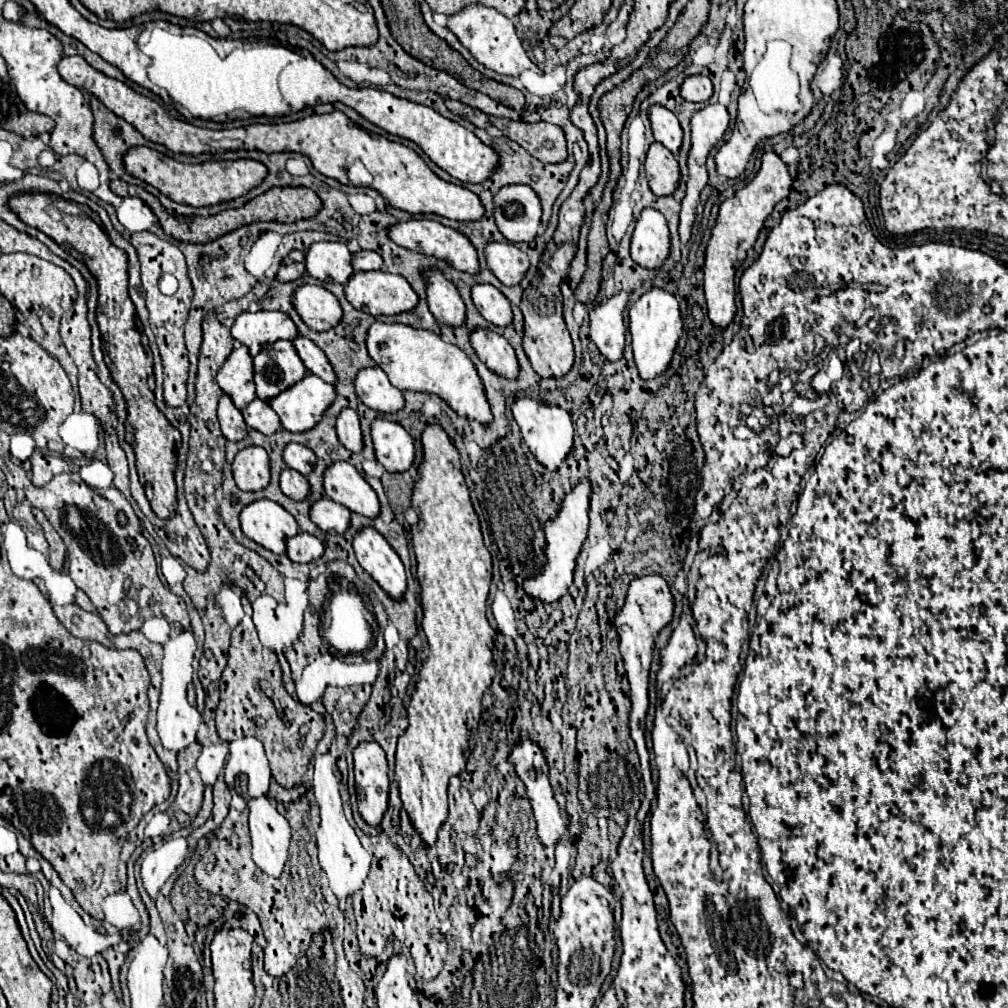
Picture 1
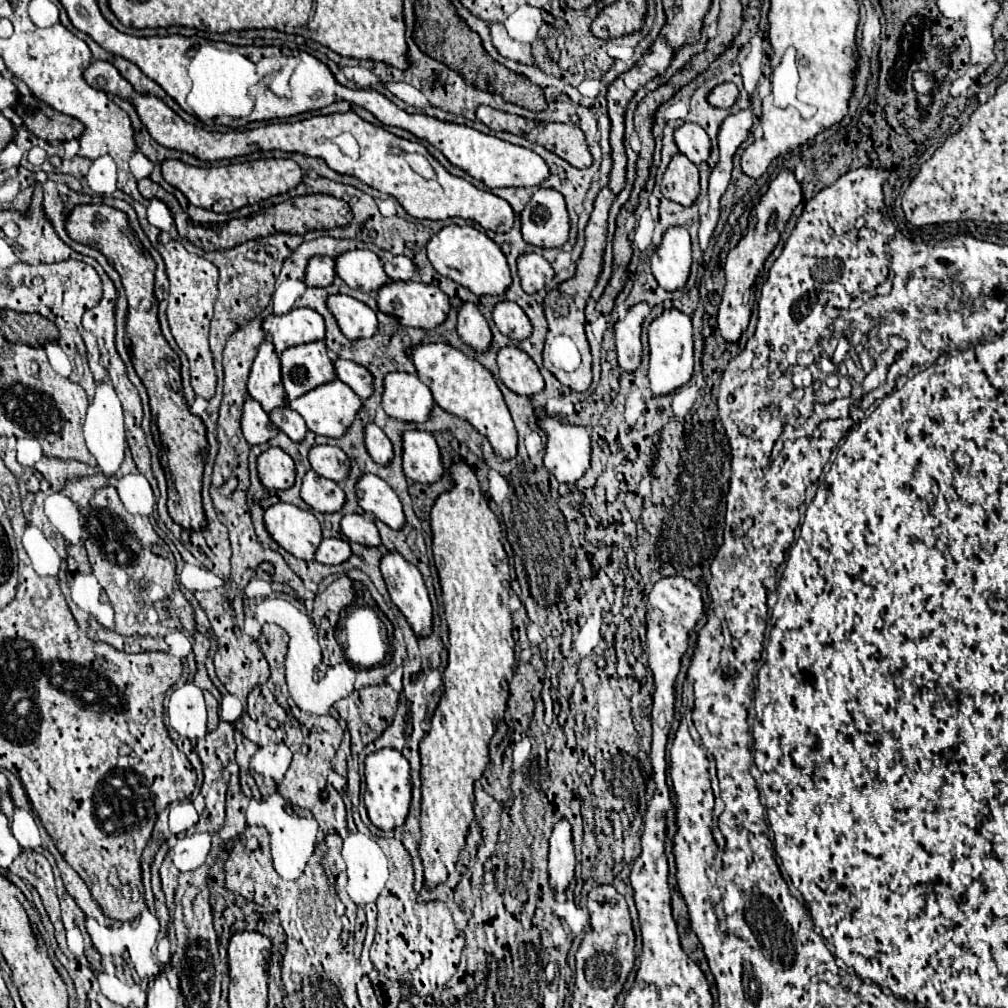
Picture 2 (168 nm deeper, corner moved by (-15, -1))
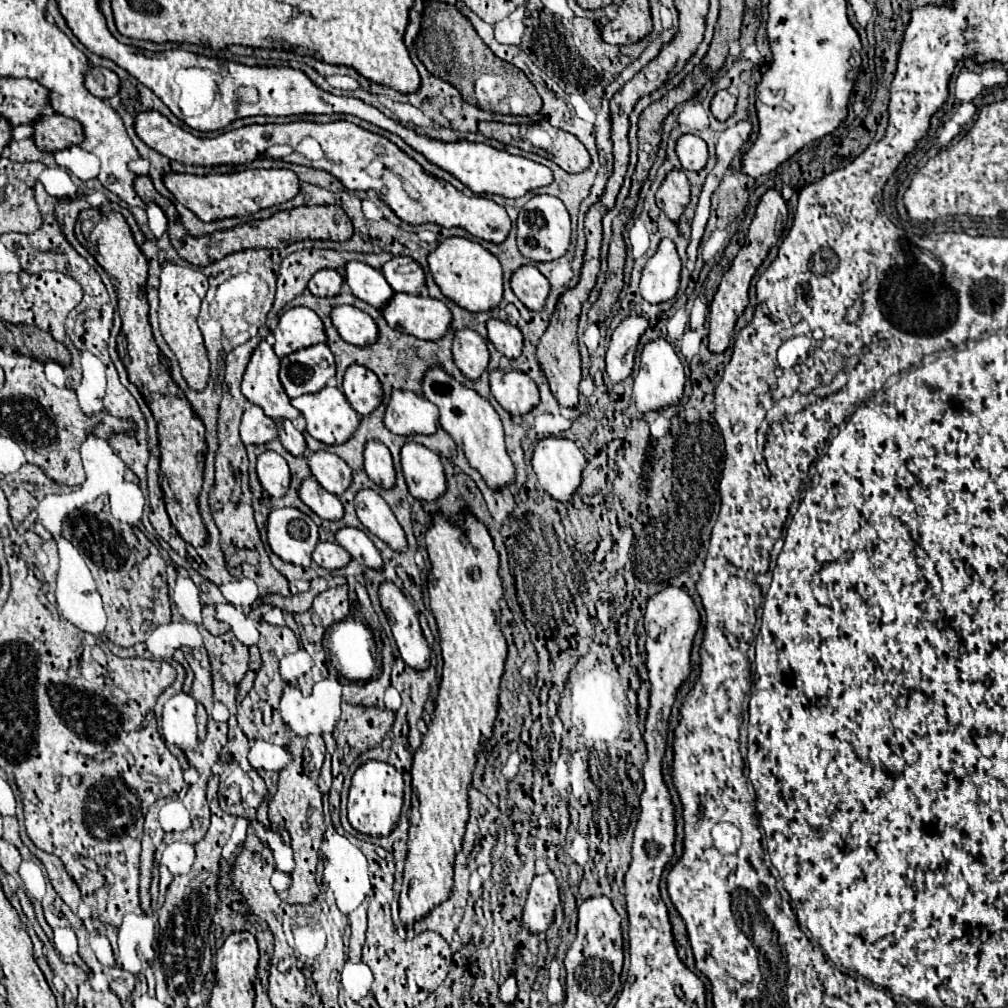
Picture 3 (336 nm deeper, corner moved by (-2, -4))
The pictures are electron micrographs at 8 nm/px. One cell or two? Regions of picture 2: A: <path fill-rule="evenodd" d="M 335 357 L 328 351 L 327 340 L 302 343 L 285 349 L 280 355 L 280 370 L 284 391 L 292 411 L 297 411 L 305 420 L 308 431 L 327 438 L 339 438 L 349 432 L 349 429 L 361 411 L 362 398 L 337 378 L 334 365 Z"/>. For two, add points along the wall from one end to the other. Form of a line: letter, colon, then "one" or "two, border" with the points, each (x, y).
A: two, border (336, 378), (312, 388), (289, 402)

